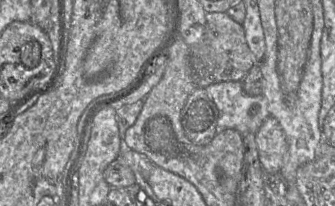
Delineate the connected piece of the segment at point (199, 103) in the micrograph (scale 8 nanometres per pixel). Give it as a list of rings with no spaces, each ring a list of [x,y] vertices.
[[[195,87],[181,111],[181,125],[195,145],[205,146],[217,133],[218,110],[205,89]]]

